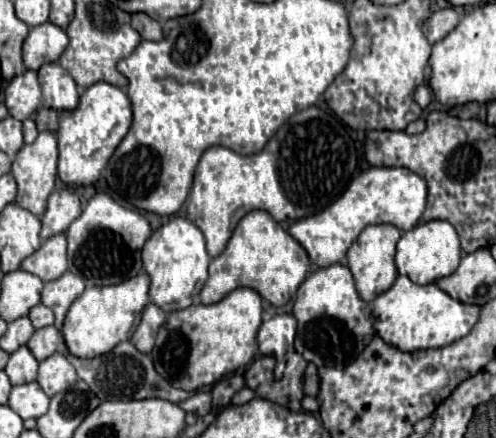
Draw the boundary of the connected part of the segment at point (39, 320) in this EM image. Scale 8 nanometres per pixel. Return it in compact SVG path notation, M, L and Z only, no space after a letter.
M37 304L31 312L29 312L29 320L35 328L43 328L43 326L49 326L53 324L53 310L47 308L45 304Z

